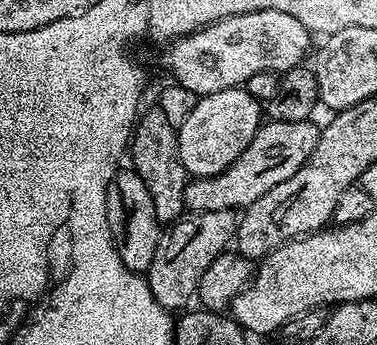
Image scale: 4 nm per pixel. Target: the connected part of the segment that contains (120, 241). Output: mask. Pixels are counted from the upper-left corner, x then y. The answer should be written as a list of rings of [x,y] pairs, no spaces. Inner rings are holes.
[[[121,167],[114,173],[113,182],[107,187],[105,202],[107,223],[110,229],[116,231],[115,244],[123,267],[132,273],[145,275],[151,266],[157,240],[163,232],[155,215],[155,203],[151,203],[151,191],[147,191],[143,179],[139,179],[132,167]]]

